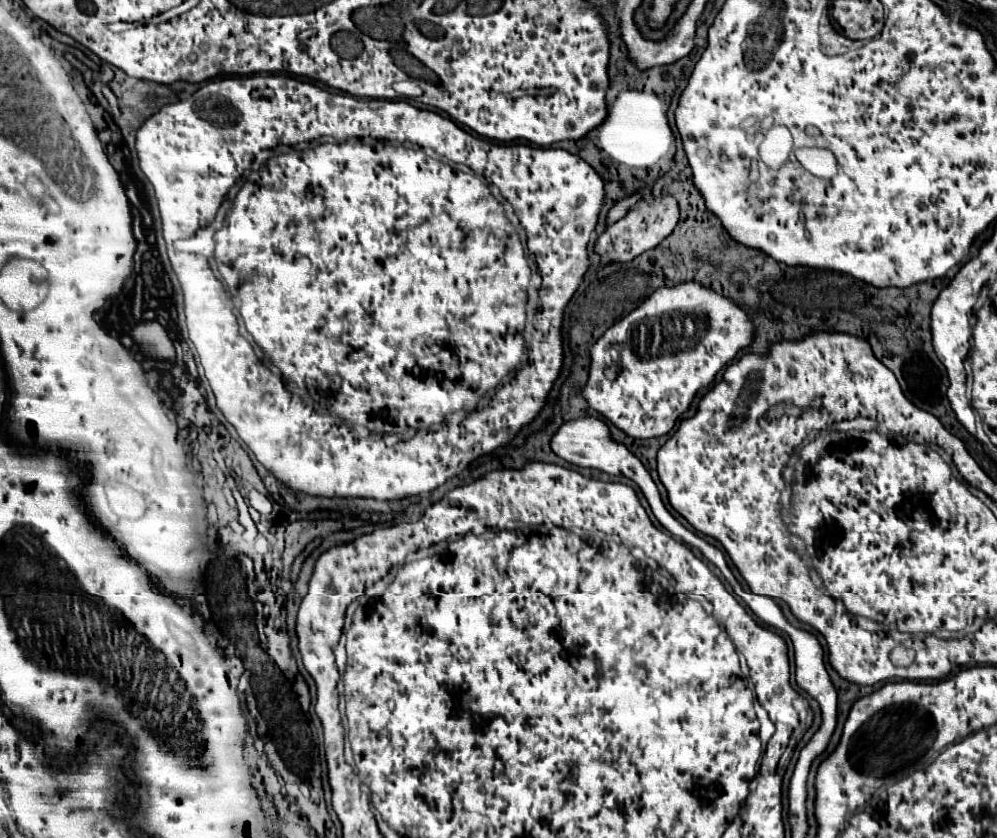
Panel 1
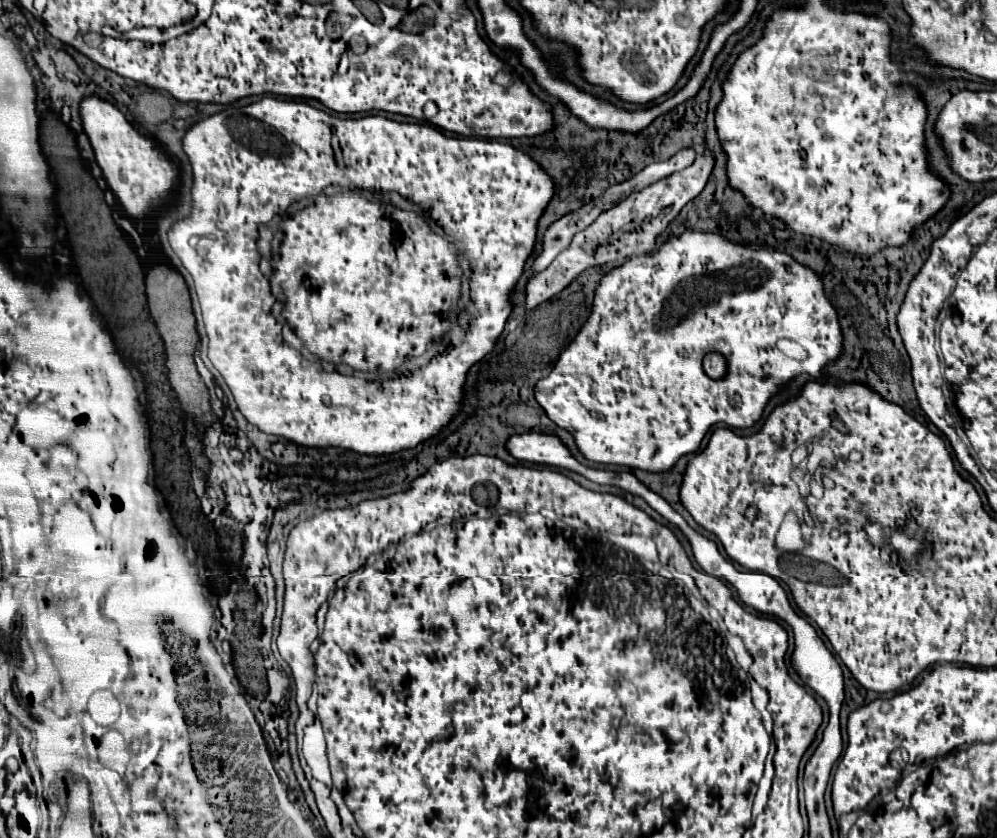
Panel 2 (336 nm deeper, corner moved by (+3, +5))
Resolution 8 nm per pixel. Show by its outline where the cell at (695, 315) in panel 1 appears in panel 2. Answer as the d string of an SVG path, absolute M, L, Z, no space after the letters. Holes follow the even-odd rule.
M686 231L680 235L670 235L670 239L654 255L632 257L624 265L614 267L600 279L600 283L594 291L594 303L592 303L592 311L590 311L586 323L580 327L578 335L570 341L566 351L558 357L552 373L534 385L534 399L552 423L556 423L560 429L566 429L574 437L578 451L588 461L604 463L604 465L626 465L626 467L636 467L636 469L650 471L650 473L668 473L674 469L674 465L678 463L680 457L684 457L686 453L696 453L700 449L700 443L712 425L724 423L730 429L754 427L754 423L762 417L764 407L768 405L770 397L774 397L780 387L788 385L796 375L802 375L802 373L808 373L810 377L820 379L822 369L830 361L838 359L840 351L842 351L842 331L840 331L840 321L838 321L836 309L824 293L822 277L818 277L810 267L794 261L784 251L776 251L776 249L762 247L762 245L732 243L724 235L716 235L716 233ZM782 337L802 345L804 351L808 351L808 359L798 361L798 359L786 357L776 345ZM706 353L720 353L726 357L728 369L722 379L712 379L704 373L702 359Z

